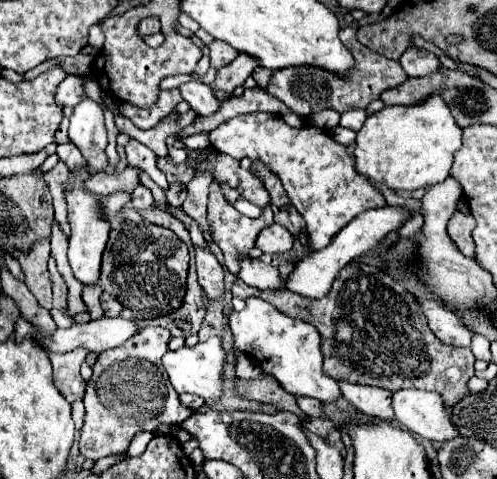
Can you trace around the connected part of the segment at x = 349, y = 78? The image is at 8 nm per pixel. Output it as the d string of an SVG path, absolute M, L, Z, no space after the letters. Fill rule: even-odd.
M353 28L341 30L341 42L355 58L355 64L351 72L347 72L347 76L335 76L333 72L323 72L323 68L307 68L307 66L281 68L279 72L271 74L267 92L283 100L293 112L309 116L325 108L333 108L337 112L345 112L349 108L365 108L369 102L377 100L383 90L399 86L407 80L407 74L403 72L399 62L389 60L377 52L371 52L367 46L361 46L355 38Z

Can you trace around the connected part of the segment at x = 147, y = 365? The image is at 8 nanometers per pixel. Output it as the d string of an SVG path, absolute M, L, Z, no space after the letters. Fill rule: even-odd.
M143 328L121 348L101 352L93 364L93 376L85 390L85 424L79 438L79 452L85 460L101 460L105 456L123 454L137 432L155 432L161 424L179 426L193 410L179 402L179 394L171 388L161 358L169 350L167 328Z

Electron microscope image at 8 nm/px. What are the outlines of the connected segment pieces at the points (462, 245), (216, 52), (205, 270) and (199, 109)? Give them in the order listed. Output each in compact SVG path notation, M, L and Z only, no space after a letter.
M455 212L453 218L447 222L447 234L457 244L457 248L469 258L475 258L475 244L471 238L473 228L475 228L475 218L471 214Z
M213 40L209 44L209 50L211 50L211 66L217 70L227 66L229 62L233 62L239 54L239 52L235 52L235 48L231 48L227 42L221 42L221 40Z
M199 250L195 252L197 258L197 276L199 276L199 284L205 290L209 300L215 300L223 294L223 268L217 262L217 258L207 252L207 250Z
M187 82L183 86L179 86L181 96L185 102L189 102L189 106L199 114L199 116L211 116L215 112L219 112L221 102L215 100L211 88L203 82Z

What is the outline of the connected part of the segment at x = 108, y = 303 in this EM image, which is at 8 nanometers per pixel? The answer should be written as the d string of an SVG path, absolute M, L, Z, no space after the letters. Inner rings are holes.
M107 292L101 294L101 306L103 306L103 310L105 310L105 316L109 316L109 318L119 316L121 310L123 310L123 306L121 306L113 296L109 296Z

